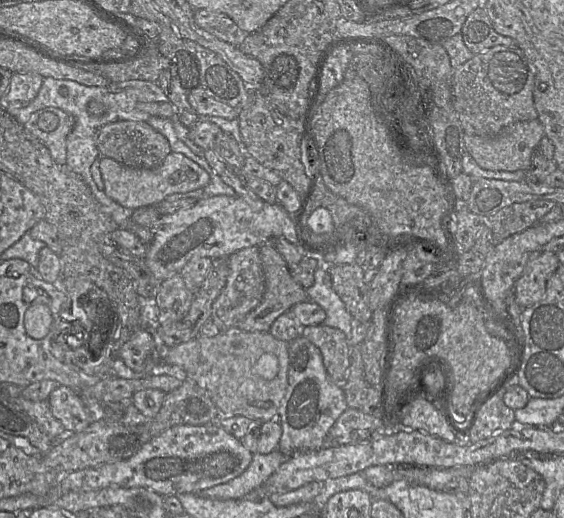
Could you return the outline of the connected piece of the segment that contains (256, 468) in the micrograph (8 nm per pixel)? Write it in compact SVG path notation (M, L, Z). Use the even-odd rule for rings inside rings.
M278 450L267 454L253 454L250 465L242 474L197 494L213 499L241 499L260 487L287 458Z

